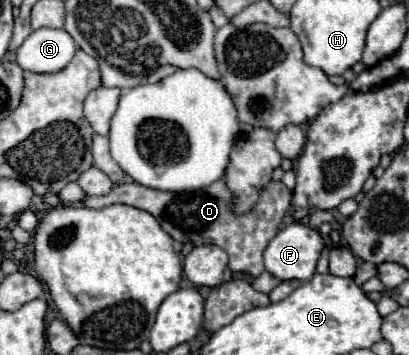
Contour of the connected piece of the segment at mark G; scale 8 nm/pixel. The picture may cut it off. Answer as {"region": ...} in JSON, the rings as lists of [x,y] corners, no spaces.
{"region":[[[42,27],[32,31],[30,37],[16,51],[16,61],[22,69],[34,73],[54,73],[64,69],[74,57],[76,43],[64,29]]]}

